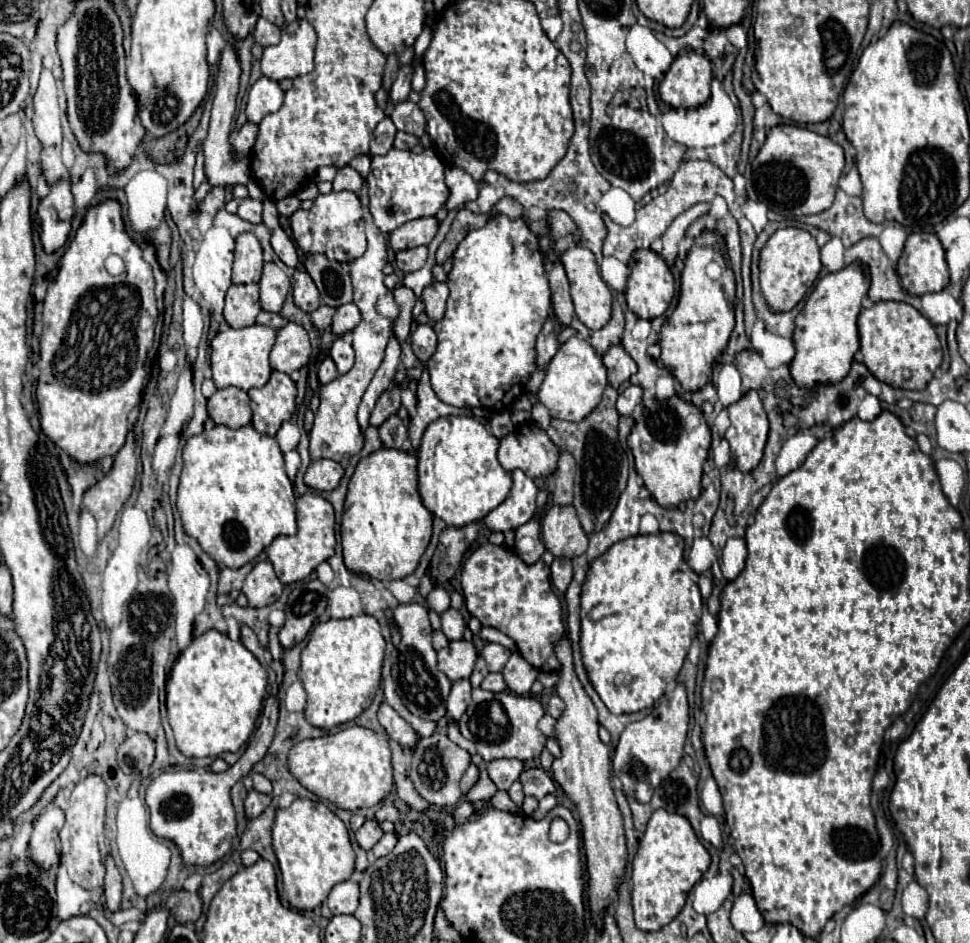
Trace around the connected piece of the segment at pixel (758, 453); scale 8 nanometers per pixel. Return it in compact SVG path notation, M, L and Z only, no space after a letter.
M749 391L727 411L731 425L725 431L725 439L731 445L731 457L739 471L753 471L763 457L769 431L763 401L757 391Z

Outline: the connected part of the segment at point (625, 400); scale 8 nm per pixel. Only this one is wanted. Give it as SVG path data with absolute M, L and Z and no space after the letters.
M629 385L617 399L619 415L631 415L635 405L641 403L641 395L643 395L643 389L639 385Z

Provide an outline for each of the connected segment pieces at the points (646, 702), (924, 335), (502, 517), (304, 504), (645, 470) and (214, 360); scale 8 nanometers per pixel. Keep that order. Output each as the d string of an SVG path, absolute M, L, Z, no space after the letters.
M659 531L659 533L651 533L651 535L635 535L635 537L629 537L629 539L623 539L615 545L611 545L601 557L591 561L583 589L581 589L581 641L579 641L579 645L581 645L583 667L587 671L587 677L611 713L619 715L619 713L635 713L635 711L647 709L665 693L667 683L673 681L683 667L683 661L685 661L689 645L691 645L691 637L693 637L693 633L697 633L703 605L704 600L697 587L697 573L683 559L683 539L677 533Z
M881 301L859 315L861 355L871 375L891 387L923 391L941 365L943 351L935 327L909 303Z
M515 469L511 473L513 487L507 499L495 507L487 517L485 525L491 531L505 531L515 529L523 523L527 523L535 513L535 497L537 497L537 485L533 479L529 479L523 471Z
M305 493L297 499L297 535L279 535L267 547L267 557L275 567L281 583L295 583L305 579L319 563L335 553L335 511L333 505L315 493Z
M673 395L671 399L665 401L657 401L657 411L643 415L633 431L627 438L628 446L631 449L635 459L635 467L637 473L643 477L645 487L649 489L651 497L665 507L677 507L683 501L689 499L697 499L701 493L701 475L703 475L703 463L709 455L709 447L711 447L711 429L703 417L703 413L699 411L699 407L695 407L693 403L681 399L679 395Z
M251 325L243 329L229 327L219 331L211 341L211 371L217 389L239 387L247 391L251 387L263 387L271 375L269 353L275 343L275 335L277 331L267 325Z

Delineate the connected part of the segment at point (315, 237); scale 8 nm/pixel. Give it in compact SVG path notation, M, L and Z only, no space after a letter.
M333 191L327 195L317 195L313 207L309 211L301 211L301 209L295 211L289 217L289 223L291 223L293 239L305 255L321 253L329 261L351 263L367 251L361 203L353 191L339 191L339 193Z

